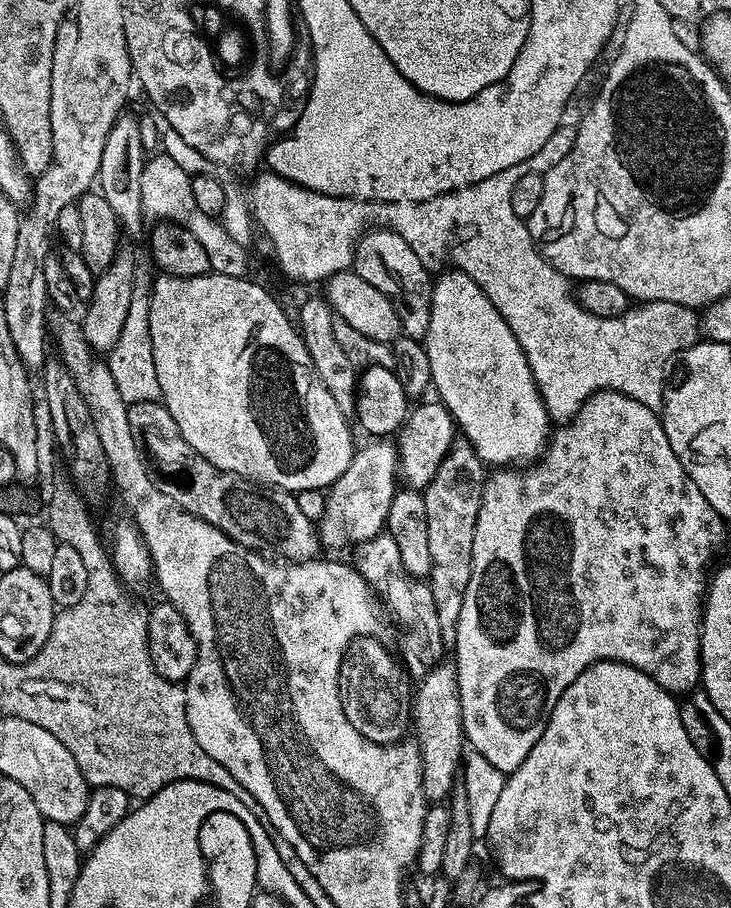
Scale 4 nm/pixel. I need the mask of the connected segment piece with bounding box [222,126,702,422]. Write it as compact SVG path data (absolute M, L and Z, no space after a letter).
M562 126L554 134L554 138L550 138L550 142L546 142L546 146L542 146L542 150L538 150L538 154L534 154L534 158L530 158L526 162L522 162L518 166L510 166L510 170L502 170L502 174L494 174L494 178L486 178L486 182L478 182L469 188L463 188L457 192L451 192L445 196L439 196L433 200L427 200L421 204L414 202L398 202L397 204L378 204L375 202L365 202L362 200L343 200L342 198L330 198L326 194L318 194L311 192L309 188L303 188L297 184L291 184L288 180L283 180L280 176L273 176L265 174L265 176L257 175L255 177L256 185L252 188L252 208L248 205L248 196L240 188L227 189L227 196L224 202L224 211L222 213L222 227L229 236L233 236L239 244L248 246L251 245L252 240L252 216L260 223L262 231L268 235L268 240L272 243L272 248L276 251L276 258L280 262L281 268L285 274L292 280L297 280L300 284L320 284L337 276L340 272L347 272L353 267L356 259L356 246L360 242L362 233L369 226L375 226L380 230L391 230L397 232L402 238L406 238L406 242L410 246L410 250L414 250L414 254L418 254L418 258L422 258L426 262L431 262L433 265L444 264L449 260L449 265L455 266L459 271L464 272L467 276L472 278L478 284L481 290L490 298L490 302L494 302L496 309L502 314L502 318L506 318L506 322L510 326L510 330L514 330L514 338L518 338L518 342L522 346L522 350L526 354L526 358L530 364L530 370L536 379L538 390L544 396L544 405L548 408L549 417L556 422L567 422L573 420L580 408L591 396L596 396L600 392L623 392L625 396L634 398L638 402L642 402L642 406L652 408L655 410L663 409L664 406L664 390L670 379L670 367L668 363L672 359L675 361L677 357L693 348L695 344L701 343L702 340L702 320L693 309L675 304L674 302L658 302L653 300L651 302L641 303L639 306L633 307L631 311L625 313L624 316L617 320L607 320L606 318L595 317L594 314L588 313L582 305L579 304L577 297L570 291L570 281L568 277L563 276L550 263L545 260L544 255L537 248L534 238L532 237L531 227L525 221L518 218L518 214L514 214L514 206L510 206L510 194L514 194L514 186L518 186L518 182L522 182L522 178L526 178L526 174L538 174L544 176L551 168L558 166L558 162L562 162L569 156L570 150L574 150L574 142L578 142L578 131L575 127Z

